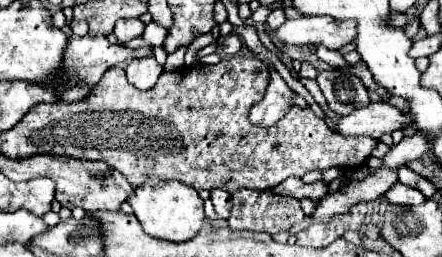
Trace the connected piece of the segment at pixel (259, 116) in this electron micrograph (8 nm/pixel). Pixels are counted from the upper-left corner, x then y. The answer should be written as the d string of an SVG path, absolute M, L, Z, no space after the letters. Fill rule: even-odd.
M254 52L254 56L260 58L268 66L270 84L268 84L264 100L254 104L254 108L250 110L250 118L256 126L272 126L284 114L288 104L292 104L292 90L288 88L288 84L278 74L278 70L274 68L274 64L268 56L256 54L256 52Z

